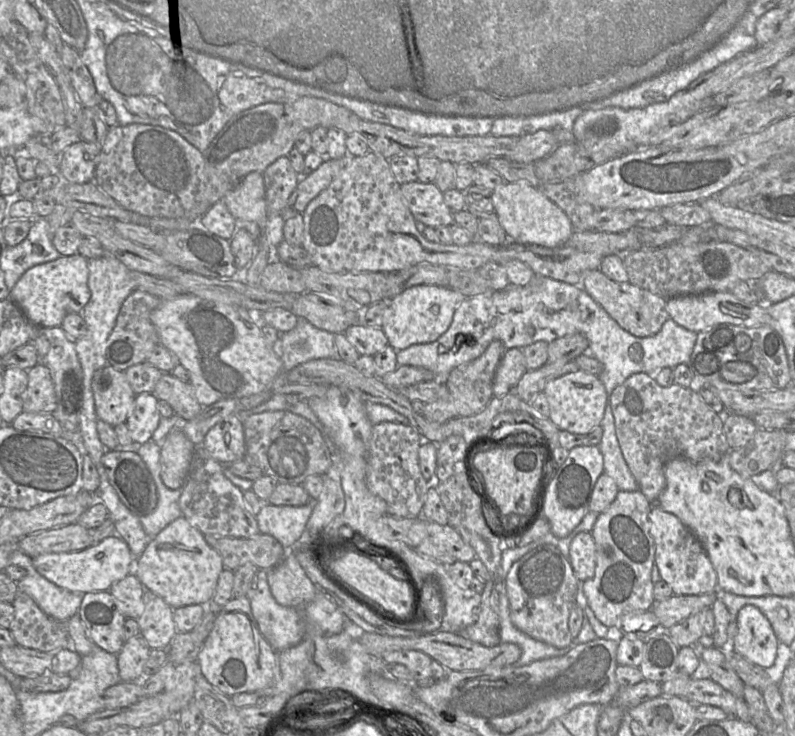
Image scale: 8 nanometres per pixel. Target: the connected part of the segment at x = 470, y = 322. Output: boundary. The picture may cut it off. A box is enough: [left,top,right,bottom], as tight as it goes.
[396,274,698,491]

